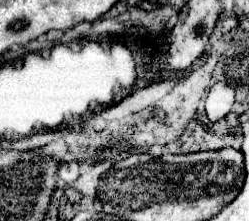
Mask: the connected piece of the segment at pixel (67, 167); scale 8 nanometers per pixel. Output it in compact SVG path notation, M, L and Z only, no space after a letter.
M65 161L65 163L61 165L61 169L59 169L59 179L61 179L61 183L71 185L71 183L77 181L77 177L79 177L79 163L77 163L77 161Z

